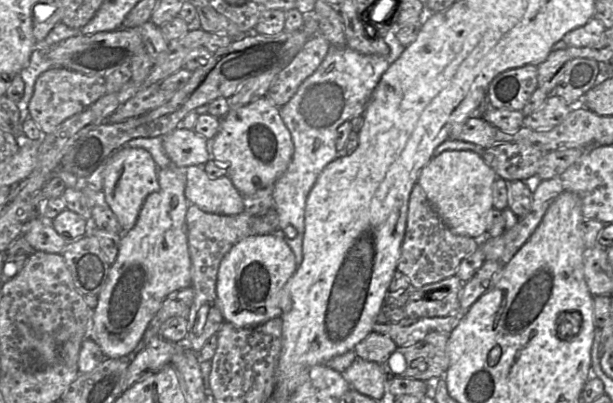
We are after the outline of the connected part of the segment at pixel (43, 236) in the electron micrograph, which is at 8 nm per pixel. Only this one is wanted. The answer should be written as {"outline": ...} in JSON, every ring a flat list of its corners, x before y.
{"outline":[[44,216,30,218,22,235,35,251,62,254,67,244,53,228,52,220]]}

